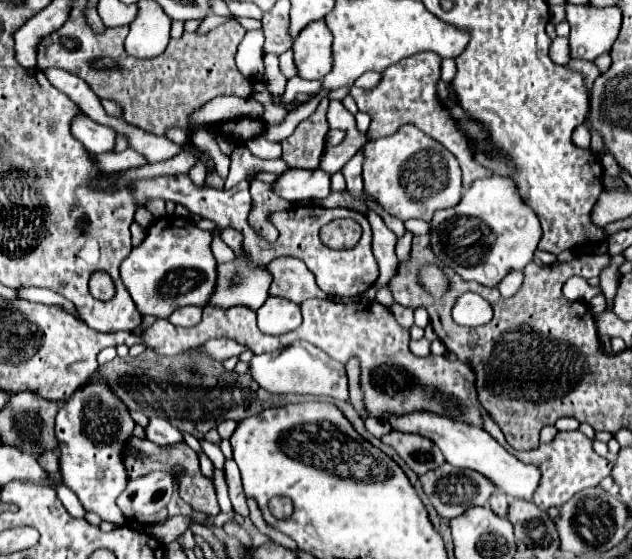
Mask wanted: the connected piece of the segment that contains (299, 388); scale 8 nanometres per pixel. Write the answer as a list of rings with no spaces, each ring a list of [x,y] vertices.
[[[302,340],[284,350],[254,356],[250,360],[250,376],[272,394],[312,394],[348,400],[348,376],[344,364],[332,360],[326,352]]]

